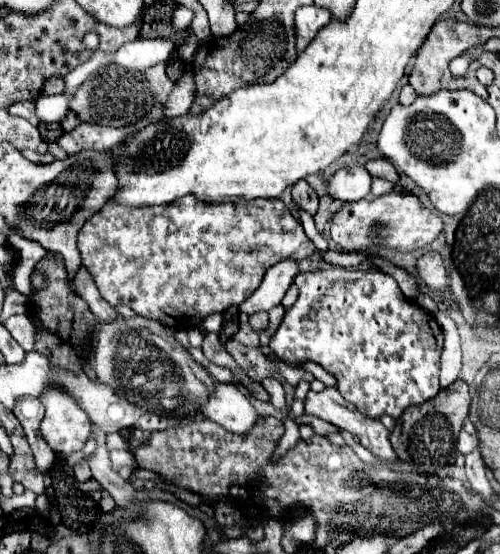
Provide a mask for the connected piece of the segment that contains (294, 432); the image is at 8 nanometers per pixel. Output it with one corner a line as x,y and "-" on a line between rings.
286,418
284,426
285,433
278,443
278,446
276,446
272,458
273,462
276,462
280,456
283,456
290,448
293,448
298,443
298,440
300,440
299,425
293,419

